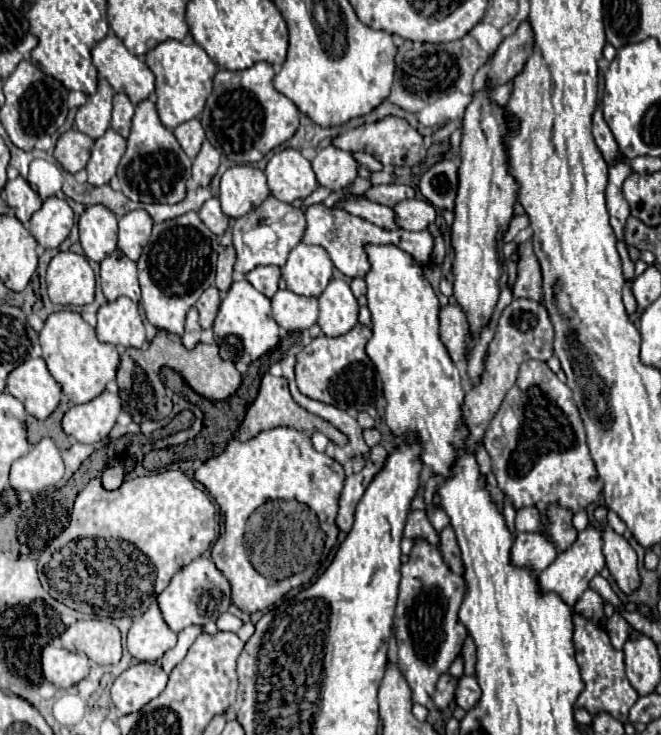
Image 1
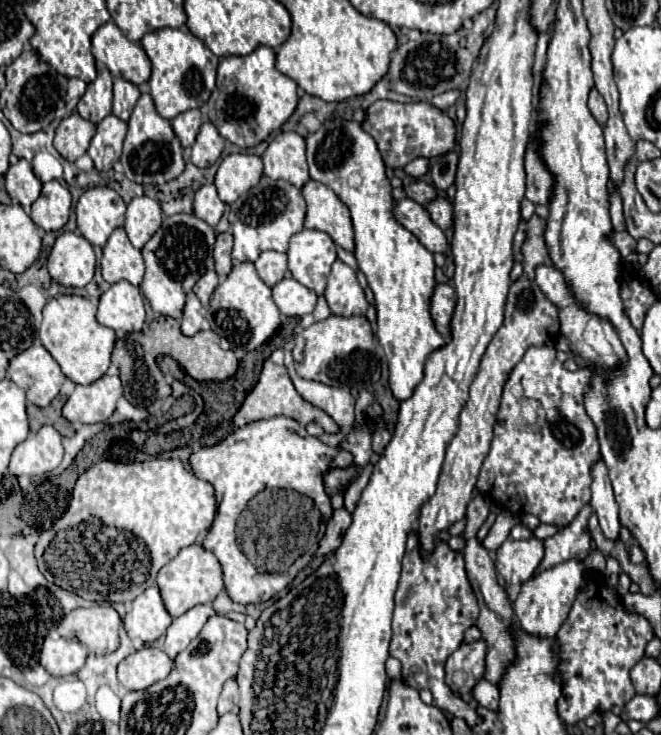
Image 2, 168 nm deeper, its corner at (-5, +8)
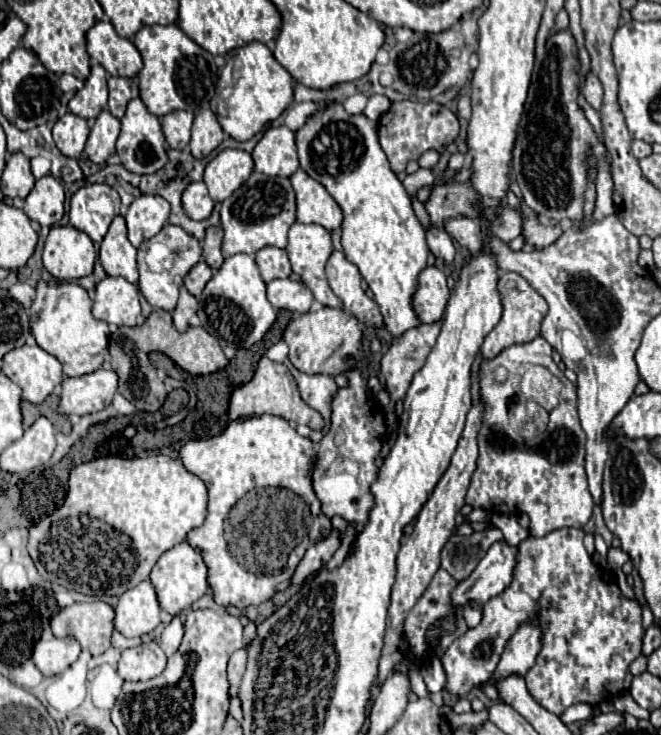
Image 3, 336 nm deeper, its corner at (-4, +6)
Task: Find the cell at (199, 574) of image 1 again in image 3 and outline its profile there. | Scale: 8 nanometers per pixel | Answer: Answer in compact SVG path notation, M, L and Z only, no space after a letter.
M180 542L178 546L166 550L166 554L162 554L162 558L158 558L158 562L154 564L154 568L150 572L150 580L156 588L160 608L164 612L168 612L170 616L178 614L184 608L190 608L190 604L196 602L198 598L202 598L208 590L206 572L208 570L206 570L206 564L204 564L200 552L194 550L188 542Z

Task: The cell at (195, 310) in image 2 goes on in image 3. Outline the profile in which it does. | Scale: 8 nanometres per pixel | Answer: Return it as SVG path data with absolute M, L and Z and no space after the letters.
M182 286L178 304L176 304L174 312L172 312L174 328L180 330L180 332L184 332L184 330L188 328L188 318L190 318L192 314L196 314L196 310L198 310L198 302L196 302L196 298Z

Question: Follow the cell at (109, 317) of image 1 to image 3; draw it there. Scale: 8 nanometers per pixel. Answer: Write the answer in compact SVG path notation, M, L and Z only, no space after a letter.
M106 276L96 284L92 314L98 320L118 326L136 326L140 316L138 286L122 276Z

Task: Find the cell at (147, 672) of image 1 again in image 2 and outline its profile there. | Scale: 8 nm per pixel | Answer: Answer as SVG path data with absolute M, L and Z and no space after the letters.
M143 648L127 656L117 670L119 682L127 690L143 690L165 680L173 668L173 660L159 648Z

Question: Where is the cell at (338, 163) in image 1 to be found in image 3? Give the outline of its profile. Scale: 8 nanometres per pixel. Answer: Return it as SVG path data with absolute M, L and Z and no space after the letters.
M322 100L318 110L306 120L306 124L296 130L296 148L300 158L300 168L314 180L318 180L328 194L342 208L342 248L346 258L360 270L362 278L374 292L374 300L380 304L386 330L396 338L410 328L420 324L412 308L412 294L416 290L416 278L422 268L426 268L428 246L426 232L418 222L410 196L398 176L390 170L388 158L378 142L378 122L366 118L364 114L348 114L340 102Z

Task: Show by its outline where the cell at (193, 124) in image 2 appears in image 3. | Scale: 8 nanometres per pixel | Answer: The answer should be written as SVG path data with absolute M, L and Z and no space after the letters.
M174 110L166 116L162 116L162 132L166 138L166 144L170 148L184 148L190 142L190 128L192 128L194 114L186 110Z

